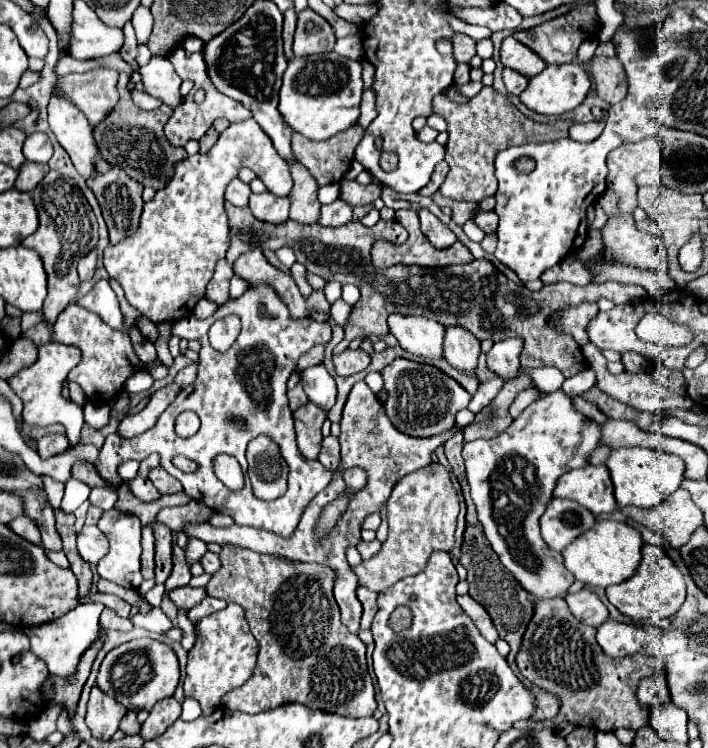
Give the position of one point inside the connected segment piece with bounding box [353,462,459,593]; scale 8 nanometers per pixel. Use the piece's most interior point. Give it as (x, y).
(417, 527)

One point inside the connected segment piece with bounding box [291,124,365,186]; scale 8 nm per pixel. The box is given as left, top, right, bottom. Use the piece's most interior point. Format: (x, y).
(328, 162)

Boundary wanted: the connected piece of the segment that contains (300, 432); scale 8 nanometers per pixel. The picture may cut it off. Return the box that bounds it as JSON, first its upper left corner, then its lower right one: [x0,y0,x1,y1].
[293,402,327,460]

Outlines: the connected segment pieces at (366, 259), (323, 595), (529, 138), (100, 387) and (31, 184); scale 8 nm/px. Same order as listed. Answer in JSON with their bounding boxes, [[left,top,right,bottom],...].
[[225,202,647,378],[207,544,377,718],[435,86,573,202],[51,302,145,402],[15,162,49,192]]

